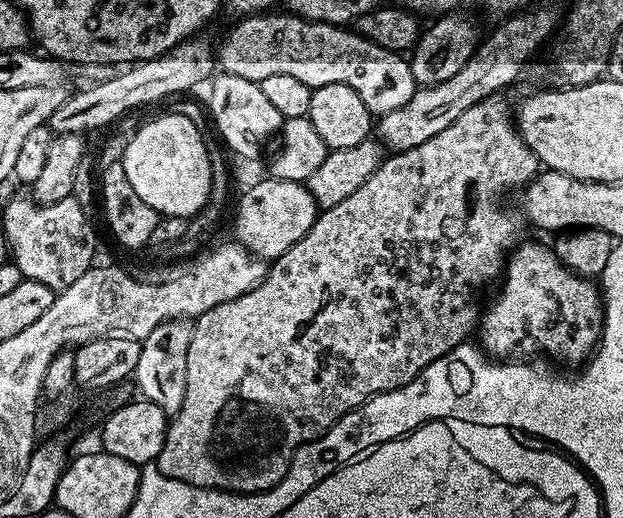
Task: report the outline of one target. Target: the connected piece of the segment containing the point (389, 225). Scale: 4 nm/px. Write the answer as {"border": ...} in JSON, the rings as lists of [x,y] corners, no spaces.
{"border":[[[498,95],[489,96],[482,104],[469,106],[469,110],[465,110],[465,114],[457,118],[457,122],[445,126],[441,134],[433,134],[429,142],[421,142],[421,146],[388,155],[367,179],[365,186],[361,186],[361,190],[349,194],[345,202],[337,202],[337,206],[324,208],[316,215],[311,229],[292,248],[285,250],[285,254],[273,261],[268,267],[266,279],[259,285],[198,316],[193,324],[192,342],[189,344],[184,401],[181,402],[179,412],[170,417],[165,446],[161,446],[157,461],[161,474],[198,488],[217,488],[221,492],[269,490],[277,486],[281,478],[285,478],[299,445],[324,436],[342,416],[360,408],[371,397],[382,392],[392,392],[395,388],[404,388],[421,370],[425,370],[425,366],[448,355],[470,337],[467,336],[470,332],[472,335],[476,331],[481,304],[475,301],[475,291],[504,271],[505,254],[510,253],[521,240],[520,217],[499,208],[499,199],[506,188],[522,189],[535,179],[541,168],[533,150],[529,150],[526,142],[519,136],[516,121],[512,119],[512,109],[510,112],[506,102],[499,99],[503,98]]]}

